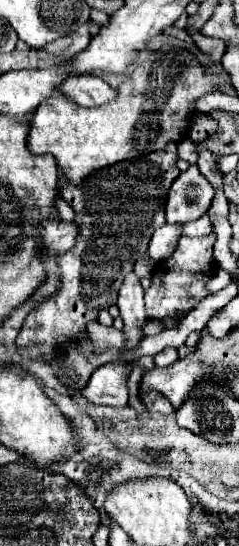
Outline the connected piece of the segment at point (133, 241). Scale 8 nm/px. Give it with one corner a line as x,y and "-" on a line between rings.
170,143
162,151
156,151
156,153
144,155
144,157
136,157
136,159
128,159
128,161
120,161
106,169
98,169
90,177
86,177
80,185
72,185
72,181
68,181
68,177
64,173
58,175
58,197
64,199
74,209
74,213
76,213
74,221
78,223
78,237
76,237
76,245
70,251
56,257
60,275
62,275
62,281
60,281
56,293
50,295
48,299
44,299
42,303
38,303
30,311
30,315
24,321
22,331
18,335
18,345
24,347
30,357
36,357
36,355
42,355
44,359
52,357
56,345
60,345
72,337
78,337
78,333
82,333
86,329
86,323
90,319
98,317
100,309
108,309
110,305
116,303
118,289
124,281
124,275
128,275
132,271
134,263
146,253
152,233
160,225
166,223
164,207
166,207
168,189
170,189
172,181
180,175
176,161
178,161
176,143

